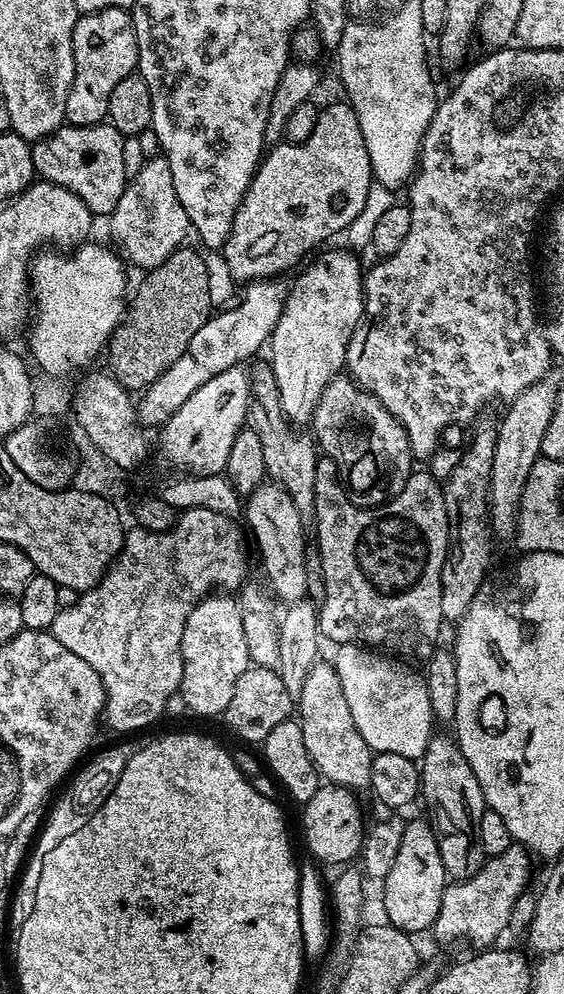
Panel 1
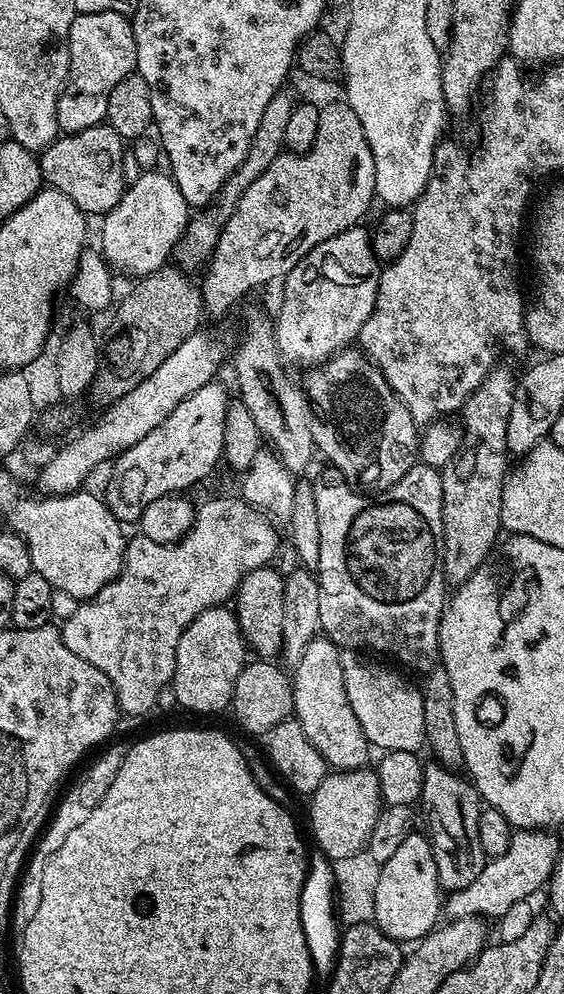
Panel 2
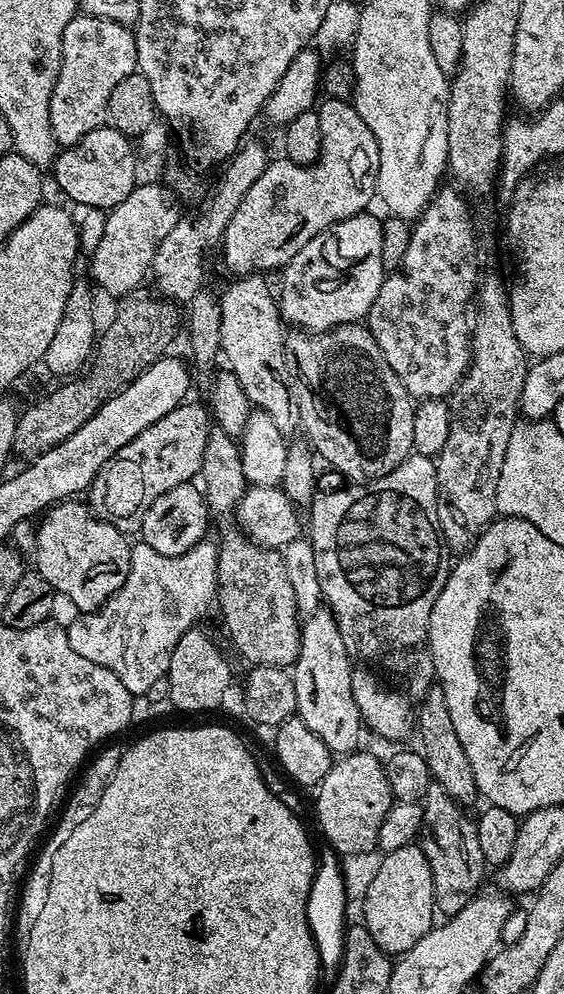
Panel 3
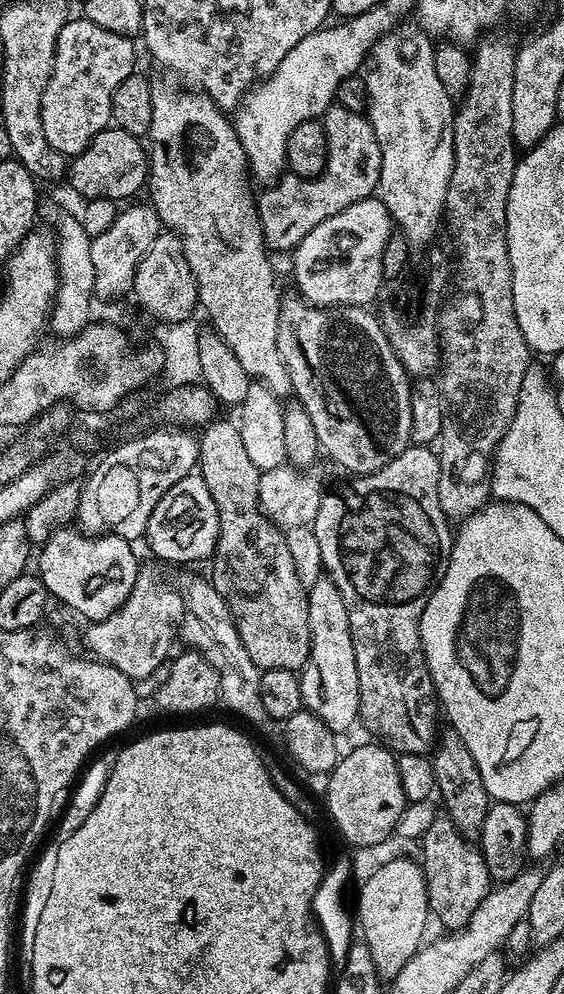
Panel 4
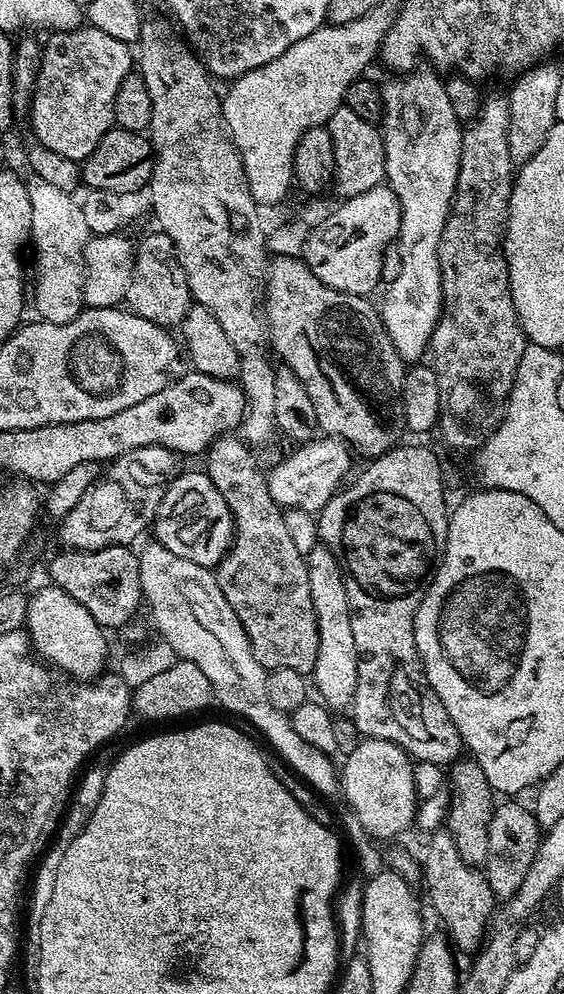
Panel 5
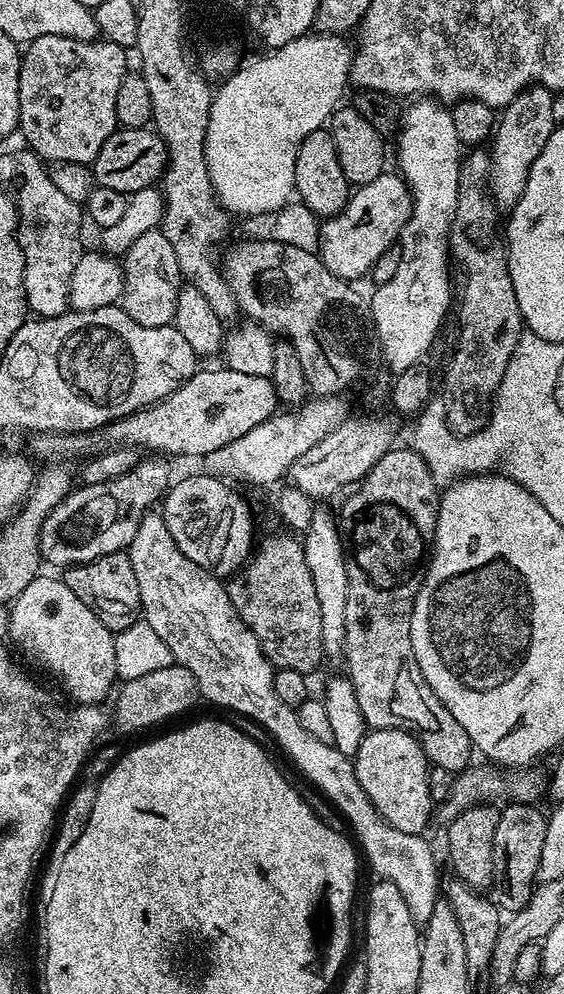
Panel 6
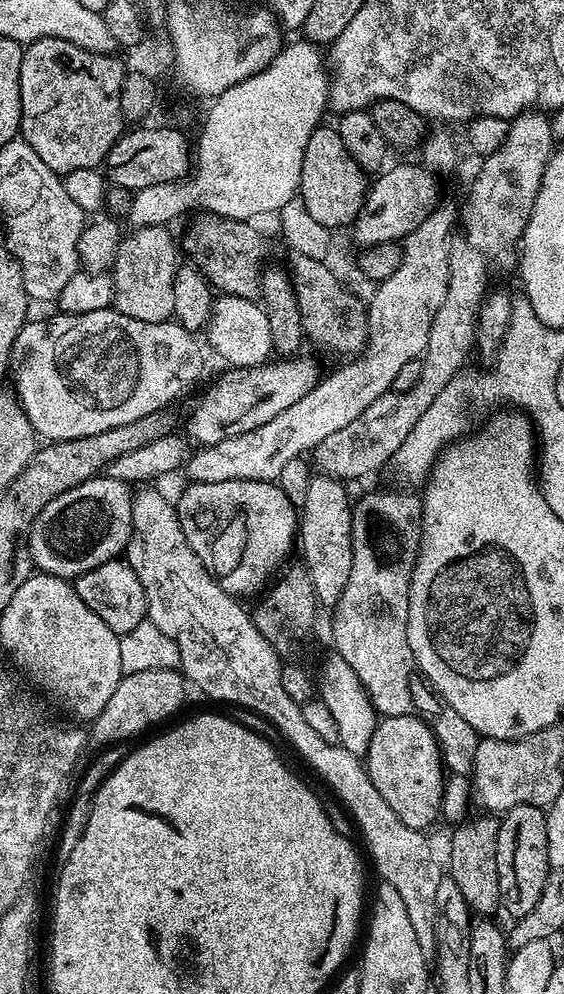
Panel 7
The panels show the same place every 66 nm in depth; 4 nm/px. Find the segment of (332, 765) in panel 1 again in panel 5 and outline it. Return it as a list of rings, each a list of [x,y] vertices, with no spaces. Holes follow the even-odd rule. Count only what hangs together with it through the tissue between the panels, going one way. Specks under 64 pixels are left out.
[[[317,546],[306,557],[310,593],[318,624],[318,658],[310,675],[314,681],[314,692],[329,709],[347,709],[351,705],[352,695],[358,682],[358,654],[354,646],[354,629],[350,627],[352,611],[350,598],[346,594],[344,572],[336,560],[336,555],[329,548]]]

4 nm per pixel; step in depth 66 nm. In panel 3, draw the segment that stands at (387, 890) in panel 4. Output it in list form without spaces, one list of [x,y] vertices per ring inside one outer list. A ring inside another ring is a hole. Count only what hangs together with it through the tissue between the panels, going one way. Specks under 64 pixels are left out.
[[[413,842],[393,852],[383,853],[380,865],[364,892],[362,923],[374,934],[374,942],[389,954],[409,952],[434,926],[434,878],[423,847]]]

